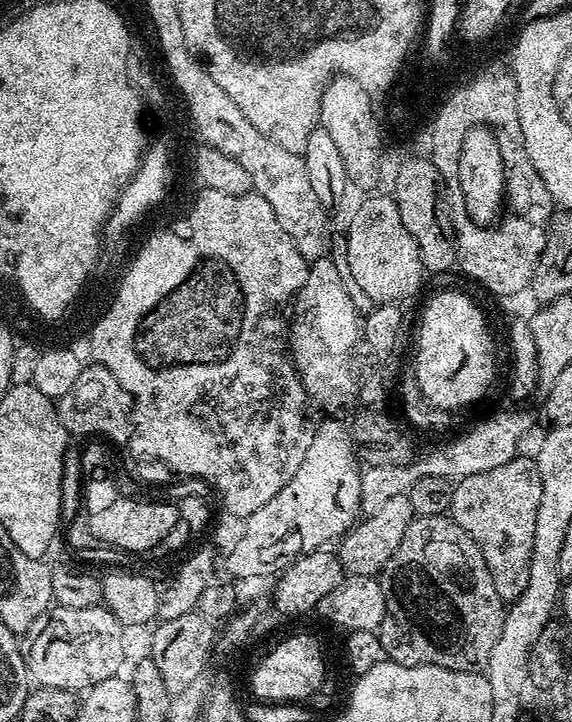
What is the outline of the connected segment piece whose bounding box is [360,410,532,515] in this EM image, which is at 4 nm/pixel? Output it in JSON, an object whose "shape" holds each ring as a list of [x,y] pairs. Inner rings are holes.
{"shape":[[[500,412],[484,422],[484,432],[468,432],[460,438],[448,442],[426,456],[417,457],[402,467],[367,467],[362,473],[361,511],[372,515],[394,497],[407,495],[409,489],[422,477],[446,477],[457,480],[470,474],[485,473],[495,467],[519,457],[520,446],[524,436],[532,426],[532,418],[526,412]]]}

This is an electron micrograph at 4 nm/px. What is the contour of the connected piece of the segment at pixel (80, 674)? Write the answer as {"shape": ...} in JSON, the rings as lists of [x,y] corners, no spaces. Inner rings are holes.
{"shape":[[[53,606],[34,618],[27,632],[23,633],[24,665],[29,677],[41,688],[65,688],[67,692],[87,690],[98,682],[106,682],[121,671],[119,668],[124,664],[124,632],[125,625],[114,618],[109,608],[97,606],[74,610],[70,606]]]}

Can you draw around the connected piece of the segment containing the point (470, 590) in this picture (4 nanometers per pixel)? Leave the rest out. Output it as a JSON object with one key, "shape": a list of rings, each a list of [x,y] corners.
{"shape":[[[451,515],[416,516],[413,518],[406,530],[406,535],[402,537],[402,543],[398,545],[398,550],[394,550],[394,558],[390,558],[390,562],[386,562],[382,573],[382,583],[386,594],[388,614],[379,626],[378,635],[382,642],[382,650],[386,650],[388,659],[396,664],[411,668],[429,664],[455,672],[480,672],[487,669],[490,654],[494,654],[494,645],[498,642],[498,637],[502,635],[506,605],[502,598],[498,598],[498,590],[494,590],[494,578],[490,578],[490,570],[486,566],[486,558],[482,558],[482,550],[478,550],[474,538],[470,538],[470,534],[466,534],[466,530],[462,530],[462,526],[458,526],[452,520]]]}

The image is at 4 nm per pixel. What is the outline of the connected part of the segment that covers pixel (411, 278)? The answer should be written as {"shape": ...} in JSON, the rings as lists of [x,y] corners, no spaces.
{"shape":[[[391,195],[372,196],[357,206],[348,224],[346,272],[351,283],[360,287],[361,294],[369,296],[376,304],[400,304],[423,286],[426,273],[418,242],[414,242],[410,230],[402,226],[402,214],[398,214]]]}

